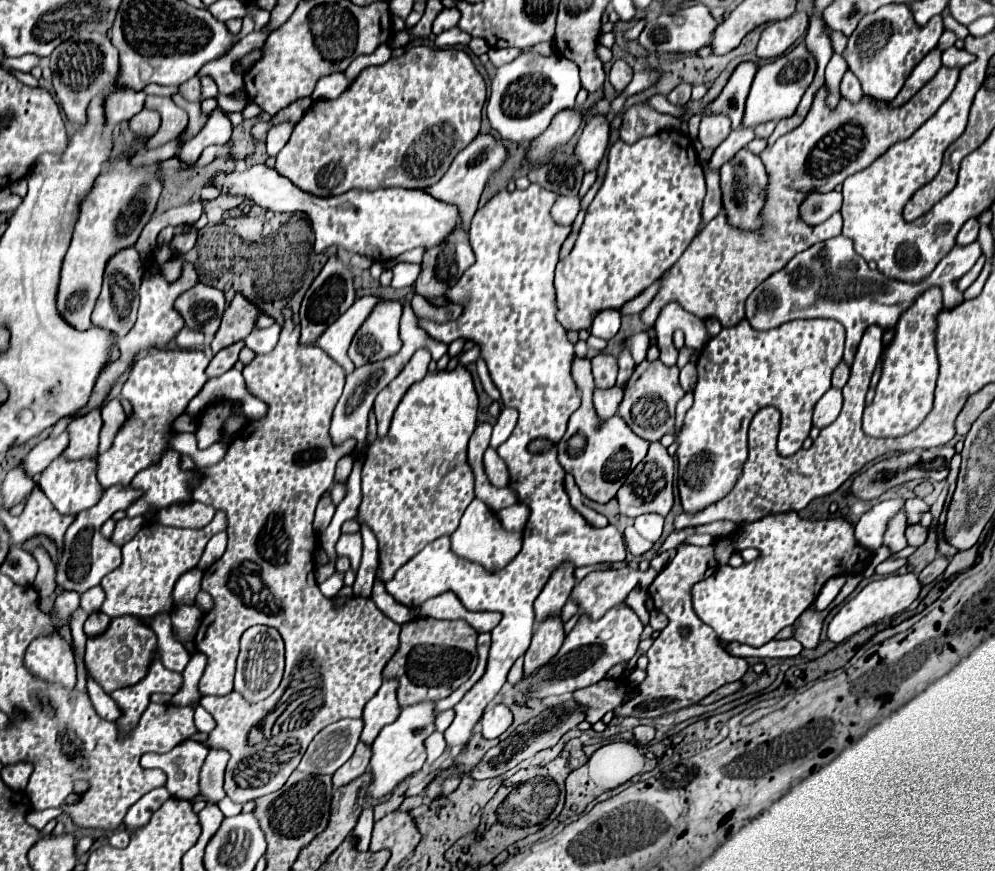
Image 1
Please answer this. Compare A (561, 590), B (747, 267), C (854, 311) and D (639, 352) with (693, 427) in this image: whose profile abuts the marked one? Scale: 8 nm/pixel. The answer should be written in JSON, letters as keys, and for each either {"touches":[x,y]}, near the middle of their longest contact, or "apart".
{"A":"apart","B":{"touches":[734,325]},"C":{"touches":[804,318]},"D":"apart"}

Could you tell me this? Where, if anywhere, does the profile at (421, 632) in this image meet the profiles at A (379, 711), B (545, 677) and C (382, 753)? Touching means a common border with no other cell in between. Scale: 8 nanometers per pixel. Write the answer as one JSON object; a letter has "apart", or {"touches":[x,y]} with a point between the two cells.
{"A":{"touches":[396,689]},"B":"apart","C":{"touches":[418,702]}}

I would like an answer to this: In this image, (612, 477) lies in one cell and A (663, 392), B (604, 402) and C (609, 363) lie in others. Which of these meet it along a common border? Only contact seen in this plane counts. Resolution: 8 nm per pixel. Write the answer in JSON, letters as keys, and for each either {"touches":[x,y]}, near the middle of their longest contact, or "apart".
{"A":{"touches":[631,429]},"B":{"touches":[596,411]},"C":{"touches":[591,372]}}

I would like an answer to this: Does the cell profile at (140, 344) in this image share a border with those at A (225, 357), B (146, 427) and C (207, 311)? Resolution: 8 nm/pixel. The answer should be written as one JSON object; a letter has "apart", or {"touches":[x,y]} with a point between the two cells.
{"A":"apart","B":{"touches":[143,353]},"C":{"touches":[177,298]}}

